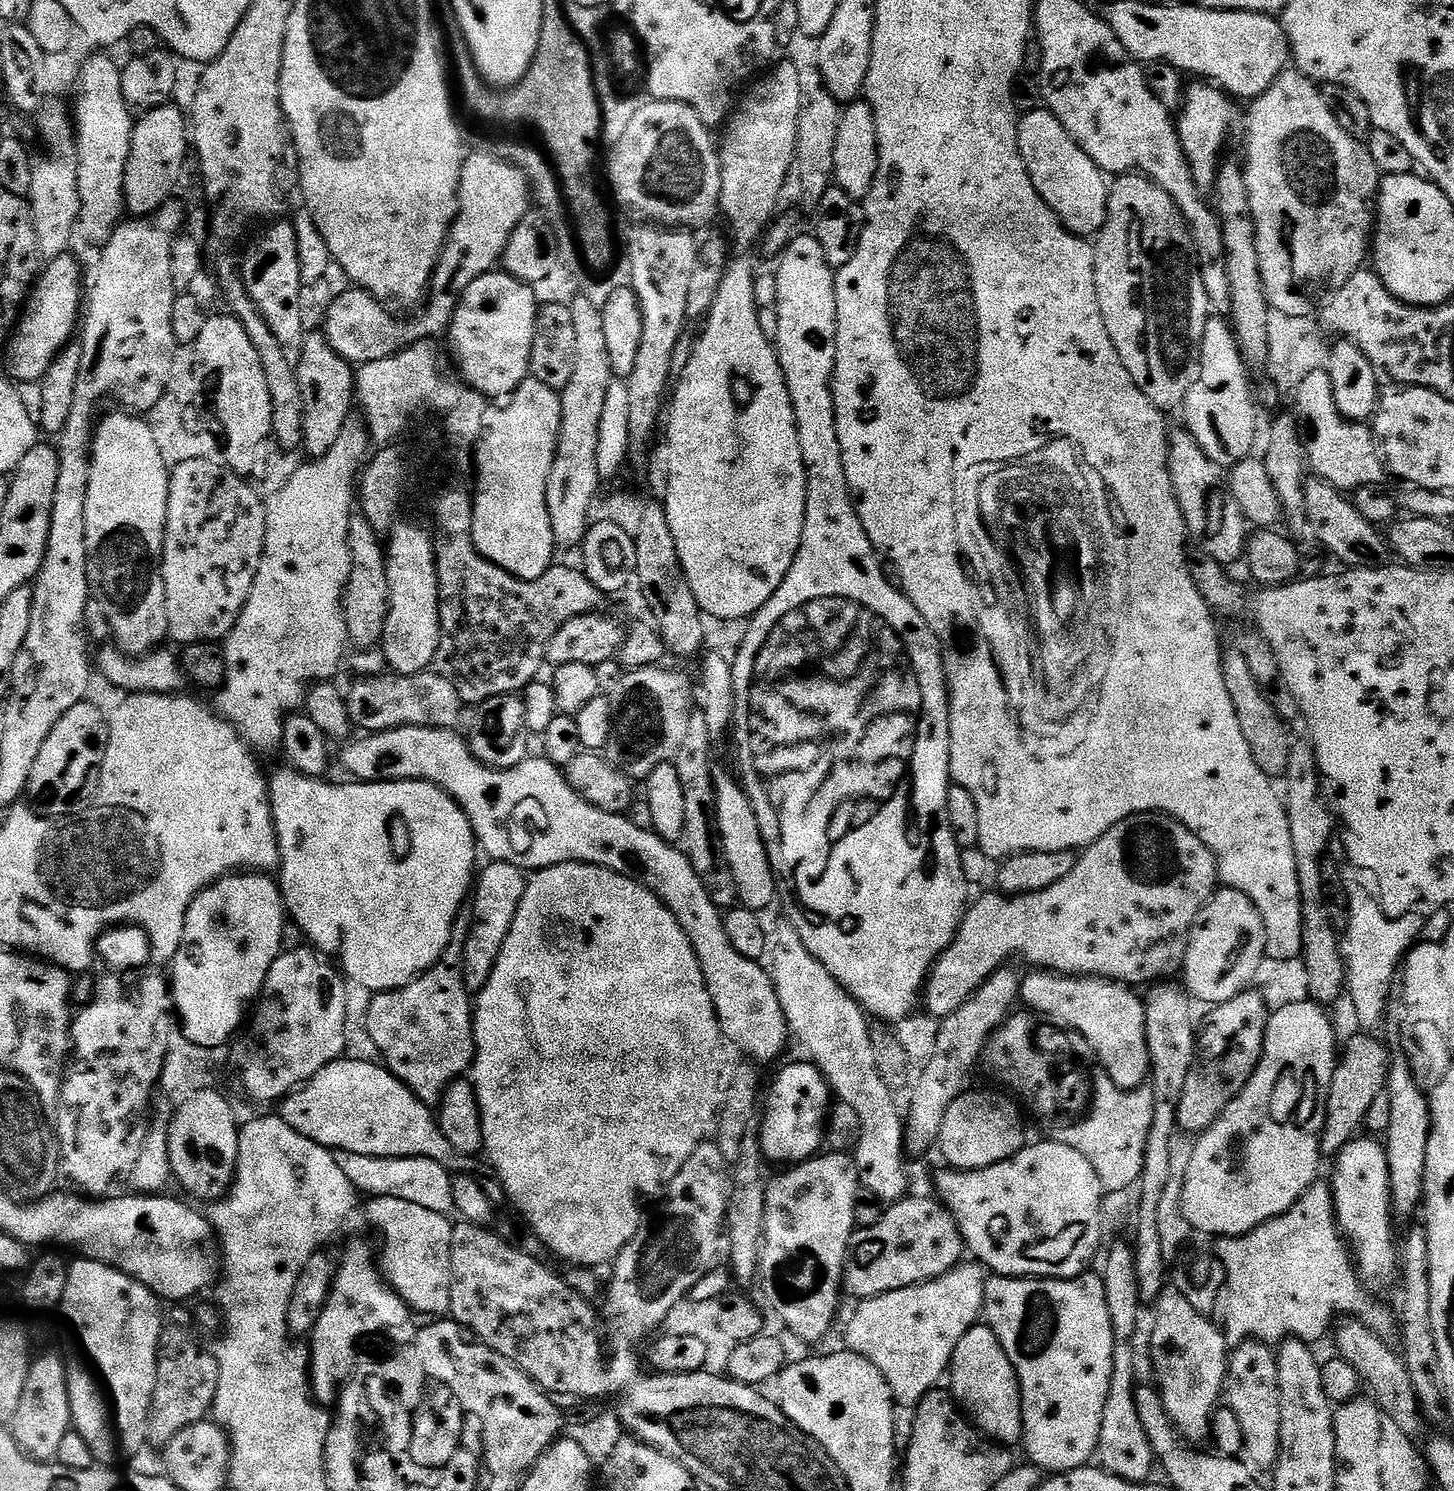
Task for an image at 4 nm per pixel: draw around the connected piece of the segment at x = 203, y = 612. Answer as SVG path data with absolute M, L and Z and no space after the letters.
M219 459L188 460L171 469L168 478L168 505L166 506L166 526L164 527L164 561L160 563L162 578L166 586L166 618L168 619L168 636L176 639L180 646L197 644L203 640L223 641L229 630L238 622L242 610L246 606L246 598L250 598L250 590L254 586L254 578L258 574L258 566L262 562L264 543L266 542L266 507L265 497L259 496L246 481L240 477L239 471L225 466Z

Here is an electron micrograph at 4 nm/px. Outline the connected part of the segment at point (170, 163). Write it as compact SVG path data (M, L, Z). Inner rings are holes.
M175 103L163 104L161 108L155 108L143 113L132 125L132 141L130 142L130 154L126 162L126 174L124 175L124 208L127 215L132 218L147 218L162 205L169 203L172 191L184 172L184 163L190 160L190 120L175 108Z

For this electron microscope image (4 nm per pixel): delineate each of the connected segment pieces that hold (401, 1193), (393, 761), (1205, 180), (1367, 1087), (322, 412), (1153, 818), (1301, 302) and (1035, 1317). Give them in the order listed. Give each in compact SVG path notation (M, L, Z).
M335 1151L333 1156L359 1193L366 1192L371 1197L402 1198L445 1215L454 1208L451 1173L433 1159L423 1156L370 1156L354 1154L352 1151Z
M402 726L394 730L386 730L385 732L374 732L363 737L365 740L349 739L343 745L344 748L340 752L340 760L344 763L344 768L349 772L349 777L355 778L360 782L375 782L378 780L425 780L434 786L438 786L446 794L450 794L460 804L461 810L466 814L466 818L470 822L470 826L476 835L477 845L488 855L489 861L495 862L498 860L505 860L507 864L512 864L515 868L521 870L539 870L541 868L549 868L555 864L596 864L600 868L608 868L611 872L617 872L623 876L631 876L633 880L639 880L645 888L649 888L654 895L660 900L663 900L665 906L674 914L674 918L678 922L678 926L682 926L682 930L686 934L686 938L690 938L690 946L694 950L694 954L700 963L700 969L704 975L704 981L708 987L708 993L712 999L712 1005L716 1011L716 1017L720 1020L720 1030L725 1041L728 1040L740 1052L745 1052L748 1056L753 1056L753 1061L758 1060L772 1060L775 1056L780 1056L784 1052L784 1047L787 1046L788 1040L790 1041L790 1027L788 1019L784 1016L782 1006L778 1002L778 994L776 988L772 984L772 977L769 969L763 963L746 958L742 954L738 954L738 950L734 950L734 946L730 946L730 938L726 938L726 930L724 929L724 917L721 909L716 907L716 903L710 898L710 894L706 894L706 890L702 886L702 878L698 878L698 874L694 870L694 866L690 862L687 851L676 849L675 843L663 840L652 831L651 827L644 826L639 828L632 820L627 820L627 815L619 812L607 812L598 806L594 806L590 802L586 802L586 798L582 798L570 786L567 775L557 765L554 765L546 758L529 758L523 760L518 766L513 768L499 769L490 768L488 765L483 764L482 761L476 759L476 755L472 753L469 748L467 739L459 731L451 728L427 728L426 726Z
M1196 82L1187 89L1184 107L1178 116L1178 131L1182 150L1188 159L1190 170L1194 174L1194 182L1201 190L1208 190L1215 185L1216 170L1222 163L1220 151L1236 124L1237 101L1221 87L1211 82Z
M1360 1034L1348 1045L1343 1045L1342 1055L1336 1065L1336 1073L1330 1082L1328 1091L1328 1105L1324 1115L1324 1132L1320 1135L1320 1151L1325 1157L1335 1157L1354 1139L1358 1130L1367 1118L1367 1110L1373 1105L1378 1092L1386 1088L1388 1082L1389 1049L1384 1049L1380 1040L1375 1040L1375 1035Z
M309 331L303 337L302 343L299 345L300 360L298 356L295 365L298 386L302 390L302 406L304 407L304 442L302 448L303 451L309 452L307 454L309 457L315 458L326 455L330 446L334 446L338 442L338 434L342 434L342 426L346 426L348 417L353 415L356 382L353 365L337 354L334 346L330 346L330 342L324 336L323 331L311 332Z
M1140 812L1136 816L1118 822L1110 830L1106 830L1106 834L1102 834L1102 838L1098 838L1079 853L1076 865L1070 874L1067 874L1061 881L1046 886L1040 892L1022 892L1019 895L1009 895L1000 890L994 890L994 892L986 893L985 896L978 897L977 900L975 897L967 905L964 920L956 932L956 937L952 939L948 949L938 957L935 966L928 974L922 993L923 1007L924 1004L928 1007L926 1012L929 1017L949 1016L954 1010L958 1010L958 1006L962 1006L962 1002L966 1002L972 997L978 990L978 986L982 986L982 982L986 978L990 978L990 974L1005 967L1011 961L1008 960L1011 956L1021 956L1026 963L1032 964L1028 966L1035 966L1040 970L1051 970L1067 976L1100 976L1103 980L1119 980L1121 984L1129 986L1137 986L1136 984L1151 986L1157 981L1167 981L1183 969L1184 955L1188 945L1188 932L1192 929L1193 922L1198 918L1202 906L1210 899L1217 887L1216 856L1208 849L1206 842L1202 842L1202 838L1198 838L1198 834L1194 834L1186 826L1182 826L1182 822L1178 822L1173 816L1165 816L1162 812Z
M1285 70L1276 81L1260 97L1251 101L1252 113L1248 116L1248 145L1244 152L1248 155L1248 161L1243 161L1244 181L1250 198L1250 210L1252 211L1252 225L1256 228L1256 254L1260 263L1260 277L1264 293L1268 299L1268 307L1274 310L1282 310L1284 314L1296 316L1312 316L1312 304L1300 293L1303 284L1332 284L1339 286L1345 284L1355 272L1361 271L1360 264L1370 252L1370 241L1374 235L1374 205L1380 195L1380 181L1382 171L1376 165L1376 160L1364 149L1361 141L1354 139L1342 126L1338 126L1338 118L1326 106L1322 98L1320 88L1313 81L1309 80L1299 70Z
M1092 1270L1085 1271L1083 1276L1076 1276L1073 1280L1054 1280L1051 1278L1021 1278L1019 1276L993 1275L984 1286L983 1319L989 1328L994 1330L998 1342L1002 1342L1002 1350L1010 1358L1020 1383L1020 1397L1022 1398L1022 1418L1024 1419L1024 1439L1022 1448L1028 1451L1027 1459L1044 1474L1063 1474L1072 1472L1076 1468L1083 1468L1093 1463L1097 1455L1097 1448L1102 1434L1103 1410L1106 1409L1107 1394L1110 1393L1111 1374L1114 1370L1115 1338L1110 1322L1110 1310L1106 1306L1106 1290L1104 1281Z

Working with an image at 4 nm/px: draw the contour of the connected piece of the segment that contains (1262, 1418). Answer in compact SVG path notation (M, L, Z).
M1240 1342L1231 1349L1228 1361L1226 1407L1234 1410L1234 1418L1241 1424L1244 1452L1257 1469L1275 1469L1280 1456L1282 1410L1276 1357L1277 1353L1263 1342Z

